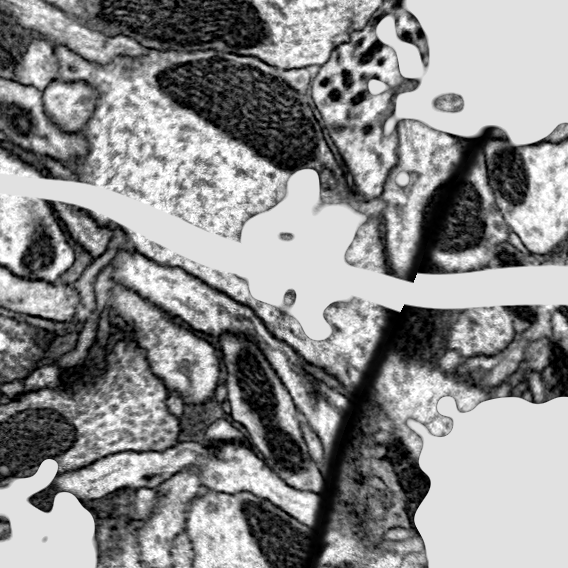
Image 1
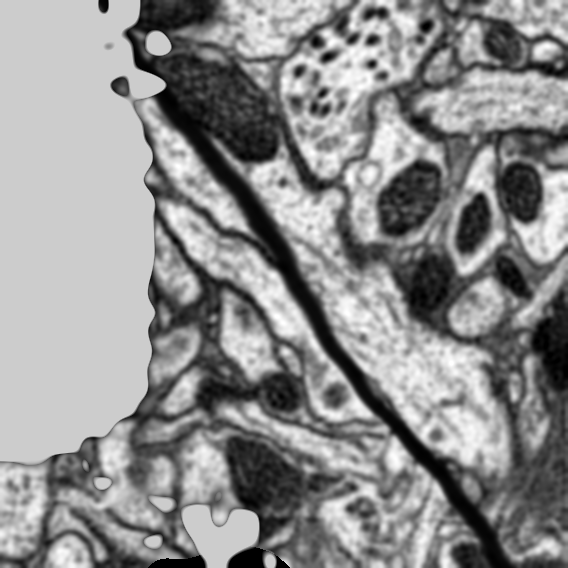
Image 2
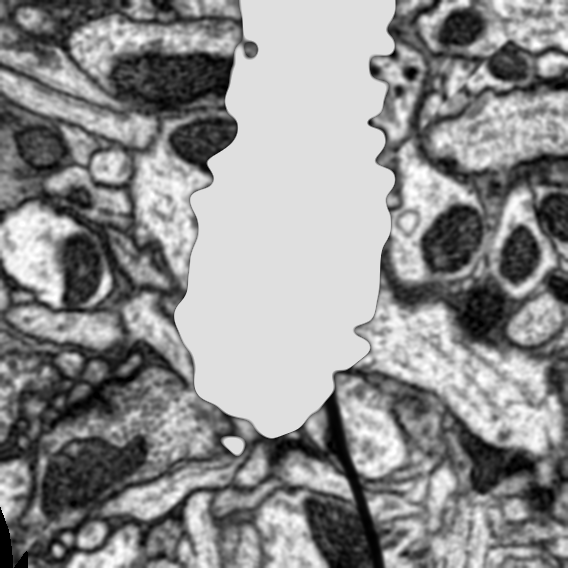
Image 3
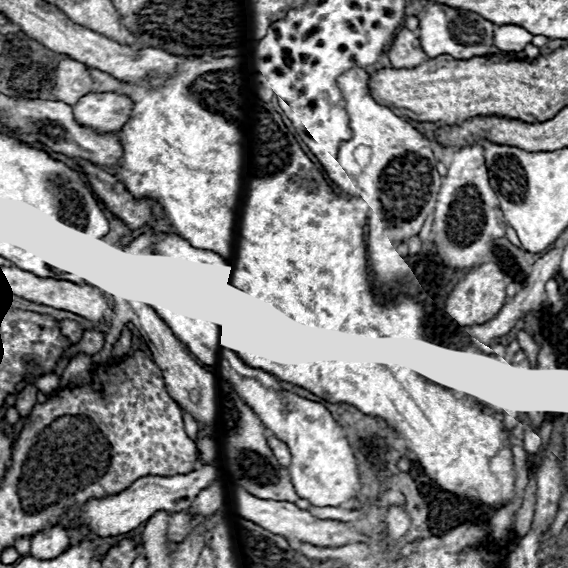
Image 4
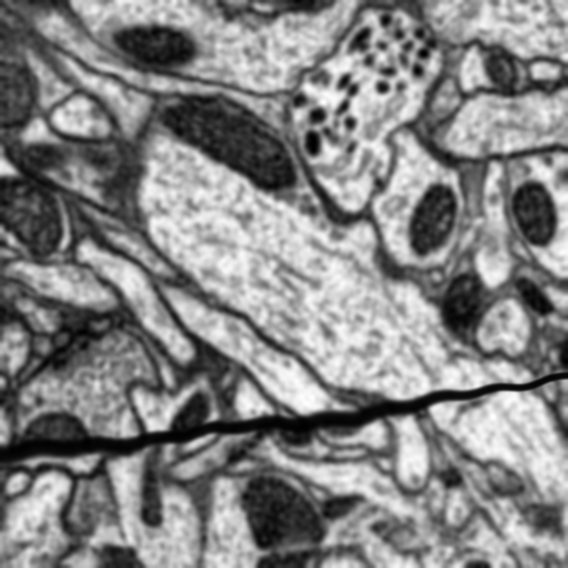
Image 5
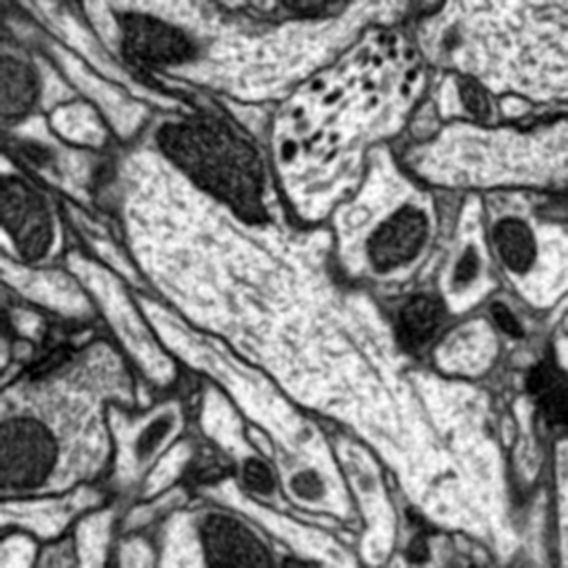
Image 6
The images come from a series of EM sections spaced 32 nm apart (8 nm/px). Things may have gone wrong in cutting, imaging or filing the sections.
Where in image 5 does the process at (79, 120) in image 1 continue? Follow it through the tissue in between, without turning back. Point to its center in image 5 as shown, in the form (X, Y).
(80, 118)

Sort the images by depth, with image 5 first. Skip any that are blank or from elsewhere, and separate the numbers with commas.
5, 6, 2, 3, 4, 1

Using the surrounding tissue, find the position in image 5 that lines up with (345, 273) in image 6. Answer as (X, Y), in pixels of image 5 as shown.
(391, 268)

